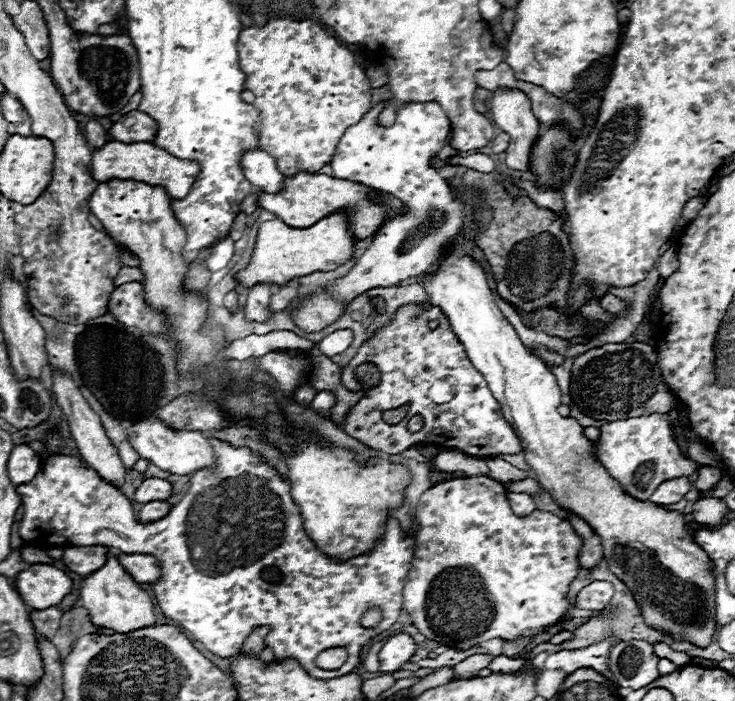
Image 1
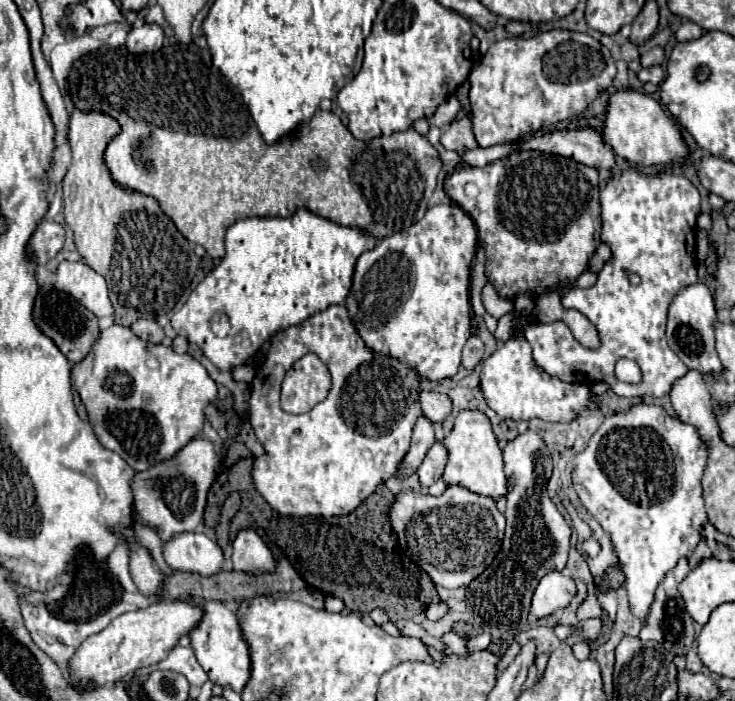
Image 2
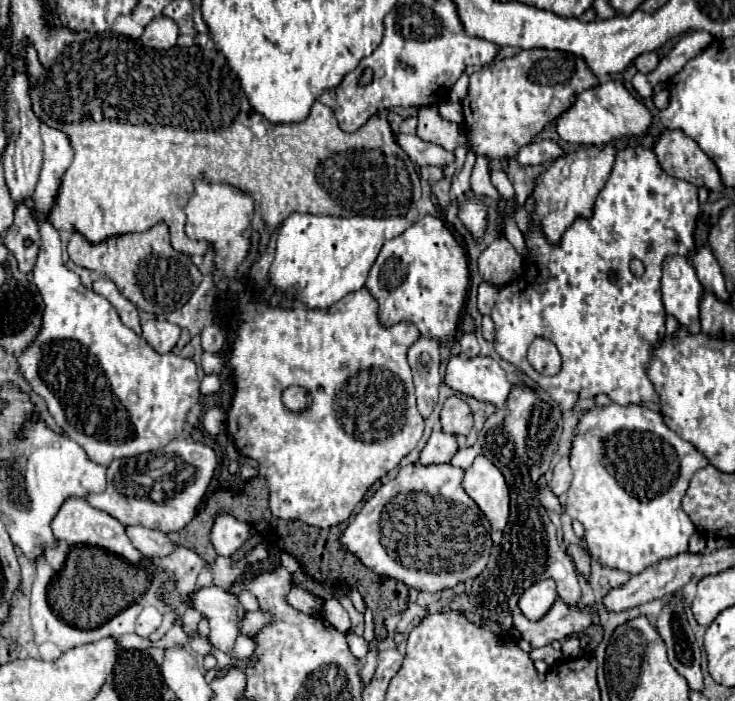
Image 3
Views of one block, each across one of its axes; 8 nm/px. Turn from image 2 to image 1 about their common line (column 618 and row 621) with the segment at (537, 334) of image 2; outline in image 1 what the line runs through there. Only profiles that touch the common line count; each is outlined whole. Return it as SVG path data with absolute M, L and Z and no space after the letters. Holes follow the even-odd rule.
M208 438L212 448L214 448L214 456L216 456L216 462L218 466L214 470L200 470L200 472L194 472L192 474L192 480L190 480L190 488L188 492L184 494L184 498L172 506L170 514L166 514L166 518L160 518L158 522L150 522L150 524L144 524L136 518L132 506L130 506L130 500L126 494L122 494L118 488L114 488L110 482L106 482L104 478L100 478L100 474L92 468L86 468L84 462L76 456L70 456L70 454L56 454L52 458L46 460L44 468L36 474L36 478L28 484L22 484L16 488L16 492L20 494L20 500L22 500L22 506L24 506L24 518L20 522L20 536L26 544L36 544L40 548L50 548L50 546L110 546L110 548L120 548L122 552L132 552L132 554L150 554L154 558L158 558L158 564L160 564L160 578L152 584L152 590L156 594L156 600L158 600L158 606L160 610L164 612L166 618L170 618L174 624L186 628L190 632L190 636L198 642L202 642L212 654L220 656L220 658L232 658L234 654L238 654L238 650L242 648L242 644L246 642L248 634L258 628L258 626L272 626L272 632L266 634L264 638L264 646L272 648L274 650L274 658L276 660L284 660L284 658L294 658L302 664L302 668L314 676L314 678L322 678L322 680L328 680L328 678L338 678L338 676L344 676L344 674L350 674L354 668L358 668L362 664L362 652L364 648L376 638L380 636L382 632L386 632L398 618L400 610L402 610L402 588L404 584L408 582L408 570L410 570L410 560L412 560L412 552L414 552L414 540L400 528L398 520L390 518L388 520L388 526L386 526L386 534L382 540L376 542L376 548L374 552L368 552L368 554L362 554L362 556L356 556L348 562L334 562L334 560L328 560L312 542L310 538L306 536L304 528L302 528L302 518L300 518L300 508L294 504L292 496L290 496L290 484L288 480L282 480L280 476L276 476L276 472L272 468L268 468L268 464L264 464L264 460L260 460L252 450L248 448L232 448L228 446L226 442L218 442L214 438ZM370 606L380 606L382 608L382 622L376 626L376 628L362 628L360 626L360 618L362 614L370 608ZM334 646L342 646L346 652L348 652L348 660L342 668L338 670L322 670L314 664L316 656L328 648L334 648Z

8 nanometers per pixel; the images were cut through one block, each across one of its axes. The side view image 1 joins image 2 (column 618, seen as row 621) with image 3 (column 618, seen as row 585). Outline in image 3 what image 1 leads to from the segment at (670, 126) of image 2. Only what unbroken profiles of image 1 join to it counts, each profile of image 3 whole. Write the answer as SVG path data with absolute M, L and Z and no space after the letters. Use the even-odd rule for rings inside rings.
M610 80L578 94L576 102L568 110L564 110L552 124L564 142L600 146L618 140L622 136L634 136L634 134L642 136L648 130L650 122L652 122L650 110L638 98L634 98L620 82Z

